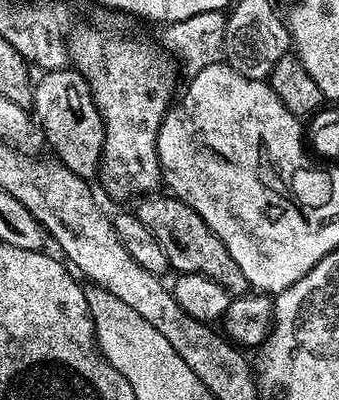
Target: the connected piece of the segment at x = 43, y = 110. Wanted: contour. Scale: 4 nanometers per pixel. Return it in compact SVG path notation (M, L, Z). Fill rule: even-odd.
M74 67L48 69L42 76L40 81L38 78L34 82L33 117L43 130L46 144L51 145L54 156L62 165L69 167L69 171L84 179L94 178L103 159L105 131L89 83Z

